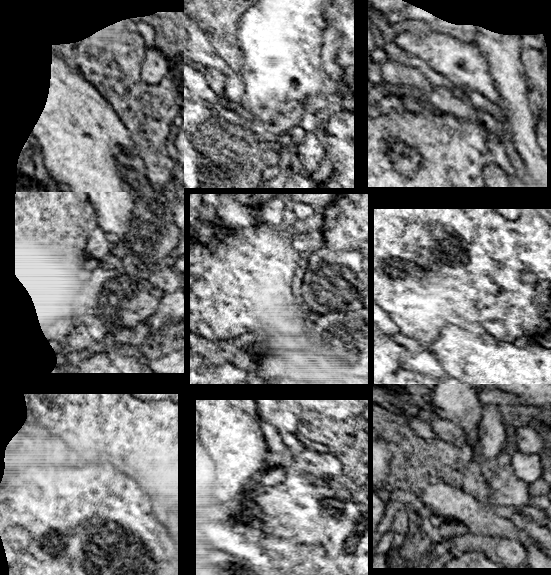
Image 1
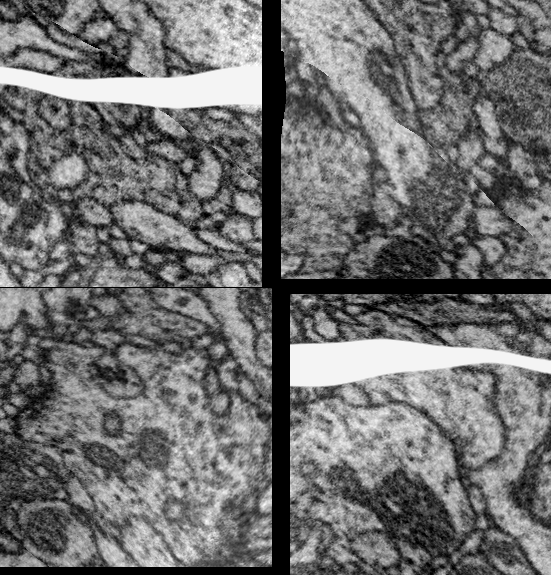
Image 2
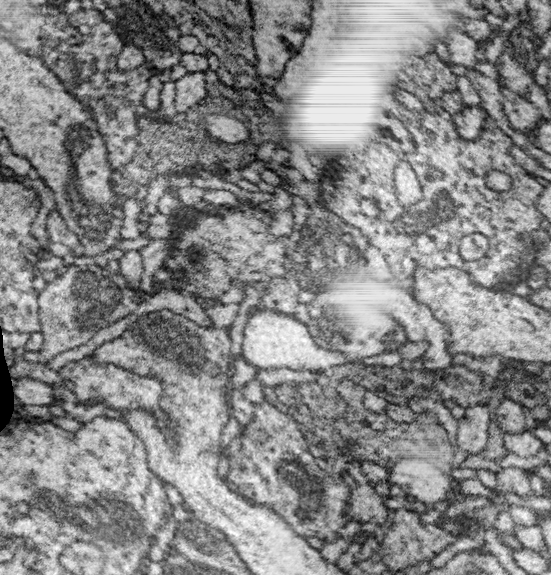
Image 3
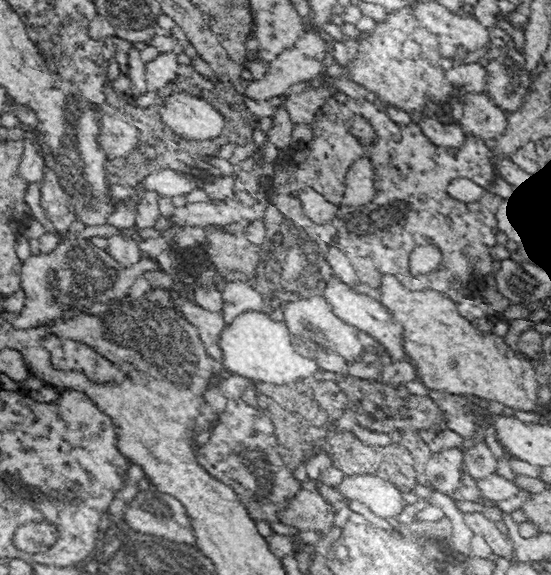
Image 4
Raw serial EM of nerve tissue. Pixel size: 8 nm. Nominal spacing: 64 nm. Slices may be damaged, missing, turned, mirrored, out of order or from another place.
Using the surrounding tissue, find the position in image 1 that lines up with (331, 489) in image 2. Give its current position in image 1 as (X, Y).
(42, 556)

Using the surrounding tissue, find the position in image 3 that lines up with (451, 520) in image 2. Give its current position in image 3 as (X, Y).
(152, 521)

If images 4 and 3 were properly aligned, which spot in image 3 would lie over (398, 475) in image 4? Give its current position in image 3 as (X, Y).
(431, 450)

